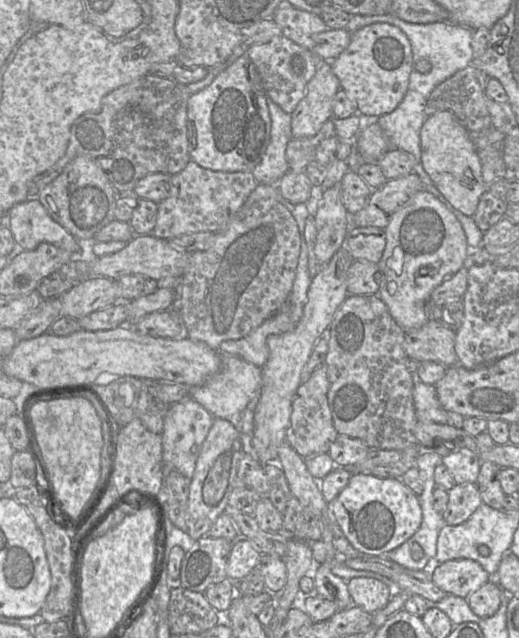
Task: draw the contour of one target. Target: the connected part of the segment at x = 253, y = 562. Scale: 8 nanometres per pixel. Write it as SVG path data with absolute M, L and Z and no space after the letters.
M238 538L232 543L227 559L226 575L233 584L247 576L253 569L258 568L261 553L251 540Z

